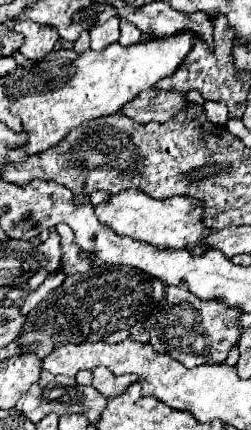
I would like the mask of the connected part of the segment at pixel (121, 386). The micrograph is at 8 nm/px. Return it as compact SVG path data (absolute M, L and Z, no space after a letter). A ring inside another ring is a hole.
M96 368L92 370L94 374L94 382L92 386L104 396L104 398L114 398L118 394L122 394L132 382L138 380L138 376L116 376L106 368Z

